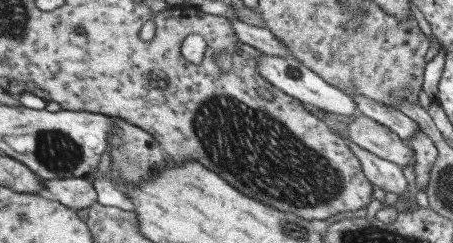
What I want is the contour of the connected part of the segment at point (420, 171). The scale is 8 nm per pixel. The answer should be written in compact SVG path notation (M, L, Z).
M420 129L417 135L410 139L410 147L414 153L414 185L420 191L428 183L428 173L431 165L436 159L436 147L432 139L428 138Z

